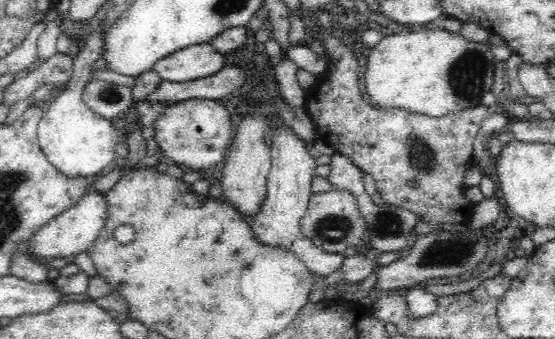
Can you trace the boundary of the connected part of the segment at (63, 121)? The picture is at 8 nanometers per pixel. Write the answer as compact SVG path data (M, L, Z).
M101 25L93 29L84 38L84 44L73 62L71 83L68 82L61 95L50 103L48 110L38 124L38 142L48 162L54 165L59 173L69 177L89 177L104 172L107 165L115 160L115 145L117 145L118 131L115 131L112 121L103 119L89 109L83 102L81 93L85 85L91 80L89 75L96 64L100 63L102 52L103 30Z

